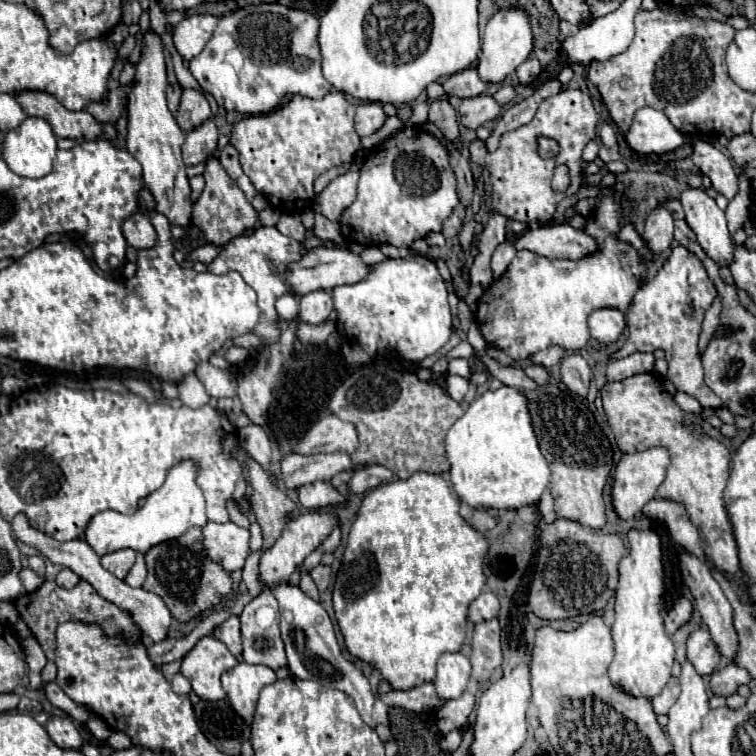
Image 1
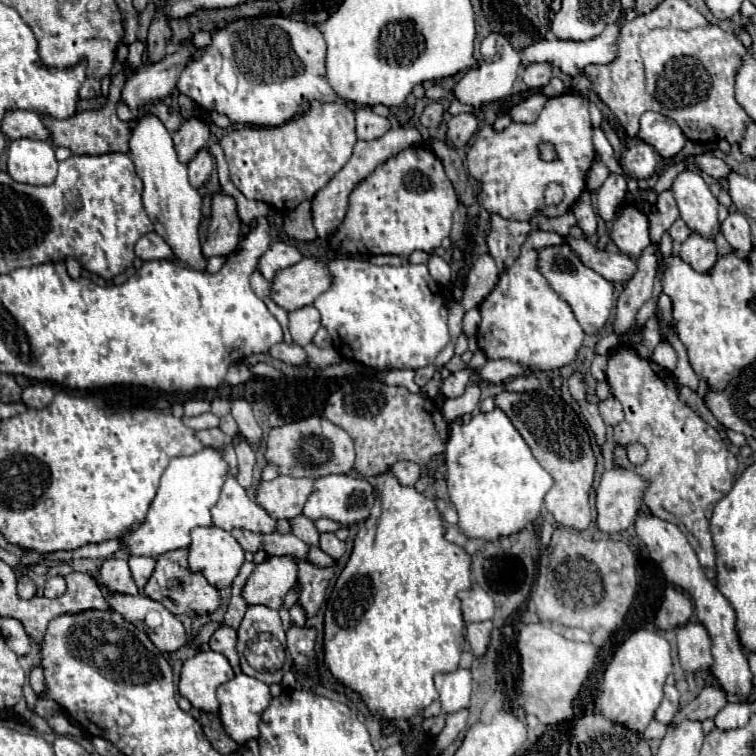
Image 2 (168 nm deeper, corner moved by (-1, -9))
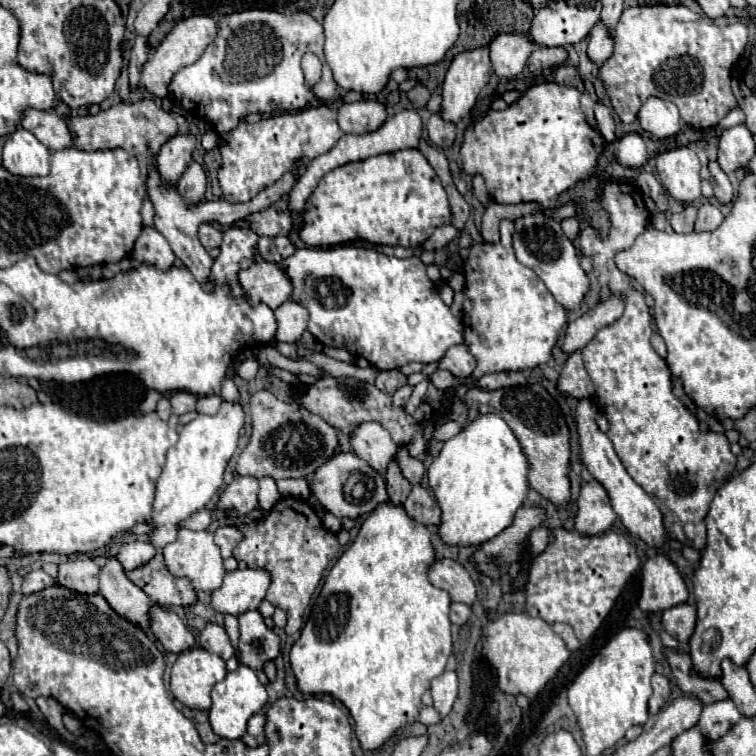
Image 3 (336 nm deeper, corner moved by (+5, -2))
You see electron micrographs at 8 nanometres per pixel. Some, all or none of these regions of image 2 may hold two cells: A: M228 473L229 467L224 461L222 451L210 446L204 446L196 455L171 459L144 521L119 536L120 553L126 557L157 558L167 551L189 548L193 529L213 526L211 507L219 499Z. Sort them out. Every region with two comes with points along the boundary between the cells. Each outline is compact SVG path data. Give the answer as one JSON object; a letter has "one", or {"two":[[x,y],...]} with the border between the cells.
{"A":"one"}

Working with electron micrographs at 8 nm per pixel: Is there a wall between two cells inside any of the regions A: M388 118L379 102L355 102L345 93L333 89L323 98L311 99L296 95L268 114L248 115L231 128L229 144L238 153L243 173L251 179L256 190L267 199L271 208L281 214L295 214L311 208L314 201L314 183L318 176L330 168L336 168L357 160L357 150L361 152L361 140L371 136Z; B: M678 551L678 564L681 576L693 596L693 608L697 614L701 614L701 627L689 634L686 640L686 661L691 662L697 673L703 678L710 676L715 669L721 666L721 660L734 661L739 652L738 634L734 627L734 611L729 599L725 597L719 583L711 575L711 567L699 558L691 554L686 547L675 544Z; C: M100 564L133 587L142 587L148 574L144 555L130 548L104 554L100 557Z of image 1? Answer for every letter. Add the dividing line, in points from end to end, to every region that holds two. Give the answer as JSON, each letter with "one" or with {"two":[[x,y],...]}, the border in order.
{"A":{"two":[[357,102],[353,118],[354,130],[362,138]]},"B":{"two":[[701,626],[703,625],[706,628],[716,651],[722,658]]},"C":{"two":[[136,553],[134,562],[124,579]]}}

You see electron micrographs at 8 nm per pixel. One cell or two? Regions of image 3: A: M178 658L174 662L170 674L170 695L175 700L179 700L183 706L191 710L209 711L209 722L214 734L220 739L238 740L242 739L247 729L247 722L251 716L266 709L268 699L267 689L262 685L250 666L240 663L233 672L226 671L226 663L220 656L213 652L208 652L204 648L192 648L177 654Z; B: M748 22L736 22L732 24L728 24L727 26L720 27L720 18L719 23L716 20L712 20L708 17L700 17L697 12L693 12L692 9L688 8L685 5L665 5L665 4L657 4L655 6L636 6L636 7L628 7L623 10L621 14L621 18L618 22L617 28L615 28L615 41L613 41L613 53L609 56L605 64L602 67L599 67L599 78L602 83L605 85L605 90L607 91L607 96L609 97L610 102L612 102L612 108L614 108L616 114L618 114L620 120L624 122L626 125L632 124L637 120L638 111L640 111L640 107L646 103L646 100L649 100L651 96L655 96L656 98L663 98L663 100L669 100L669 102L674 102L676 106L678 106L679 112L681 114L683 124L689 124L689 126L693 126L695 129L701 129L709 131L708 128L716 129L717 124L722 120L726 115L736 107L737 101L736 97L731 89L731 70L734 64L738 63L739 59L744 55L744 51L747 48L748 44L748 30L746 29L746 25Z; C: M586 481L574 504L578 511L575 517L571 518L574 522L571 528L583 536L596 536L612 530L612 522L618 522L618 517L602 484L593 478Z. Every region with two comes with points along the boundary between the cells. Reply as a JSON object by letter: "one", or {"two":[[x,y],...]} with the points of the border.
{"A":{"two":[[227,672],[211,688],[209,710]]},"B":"one","C":"one"}

